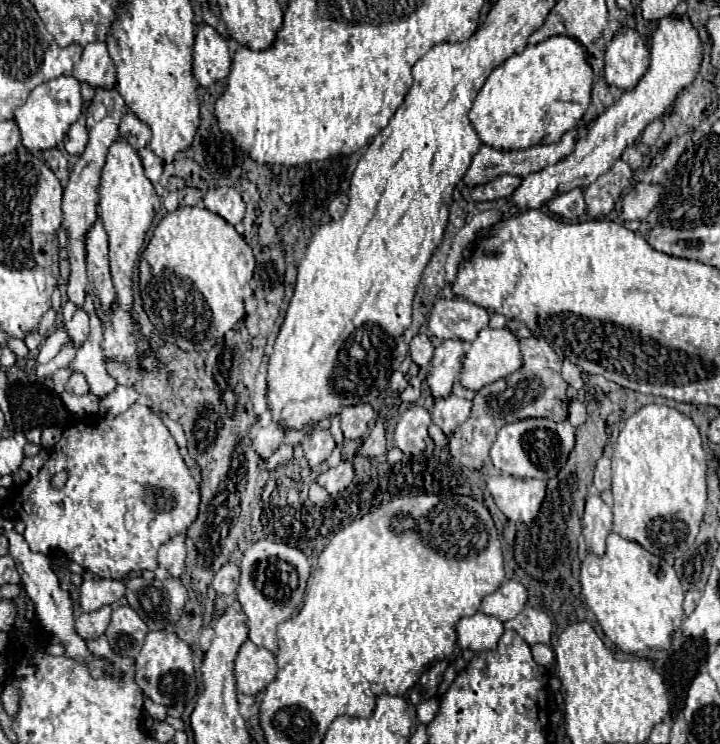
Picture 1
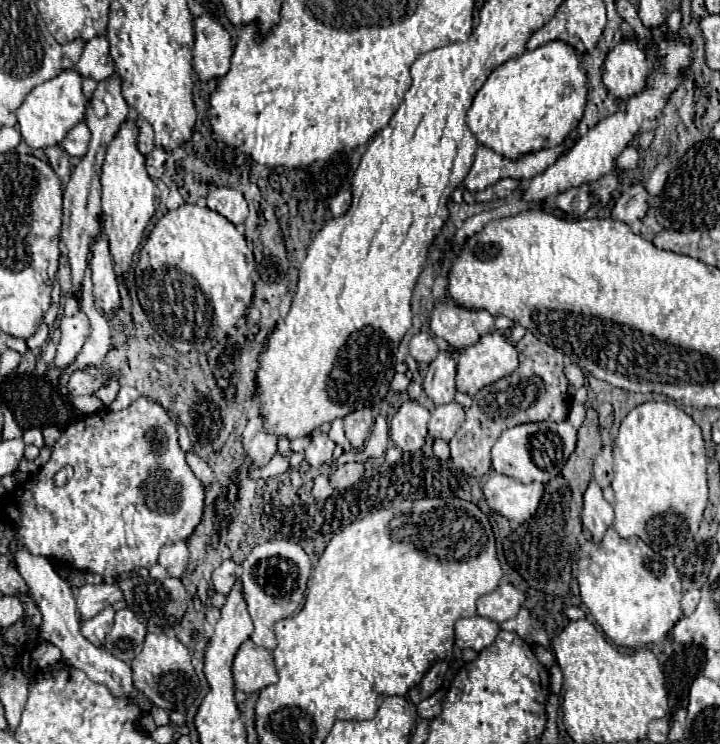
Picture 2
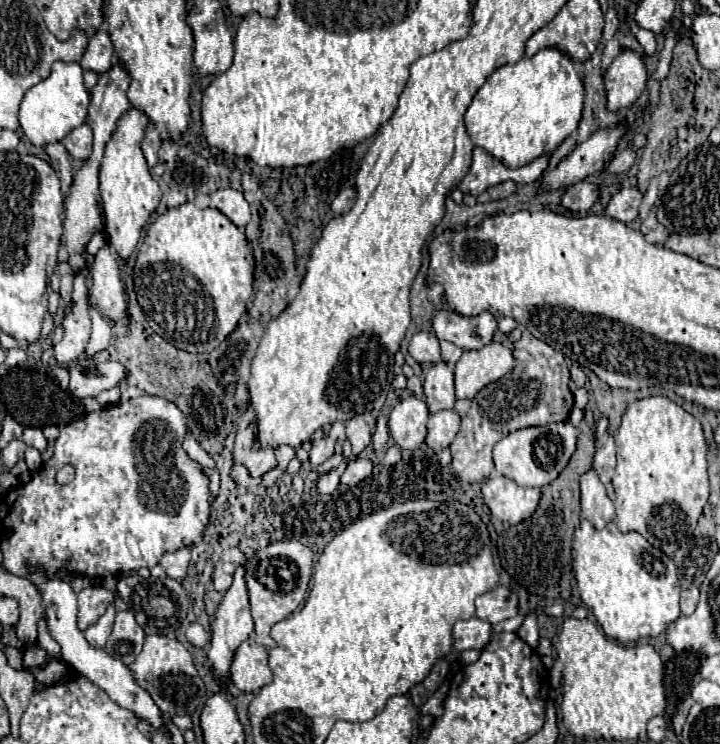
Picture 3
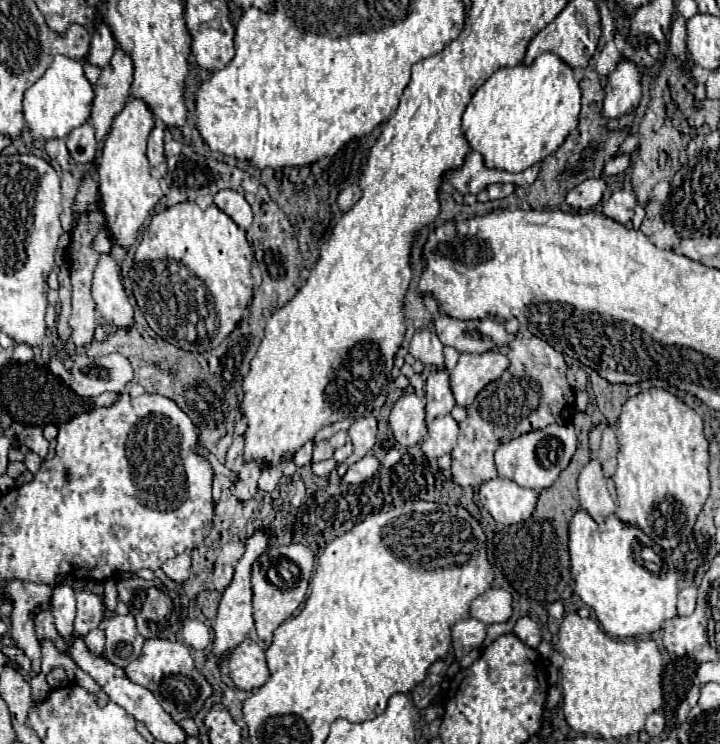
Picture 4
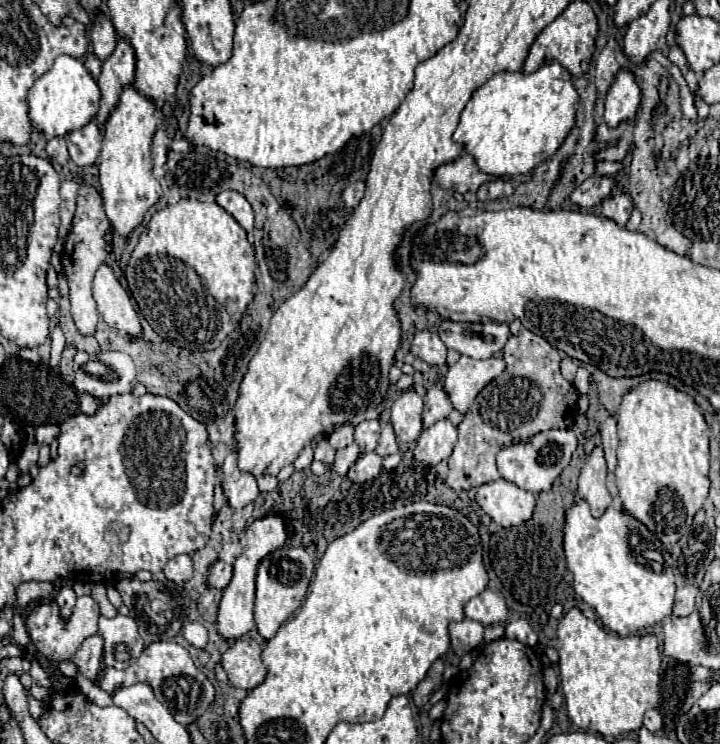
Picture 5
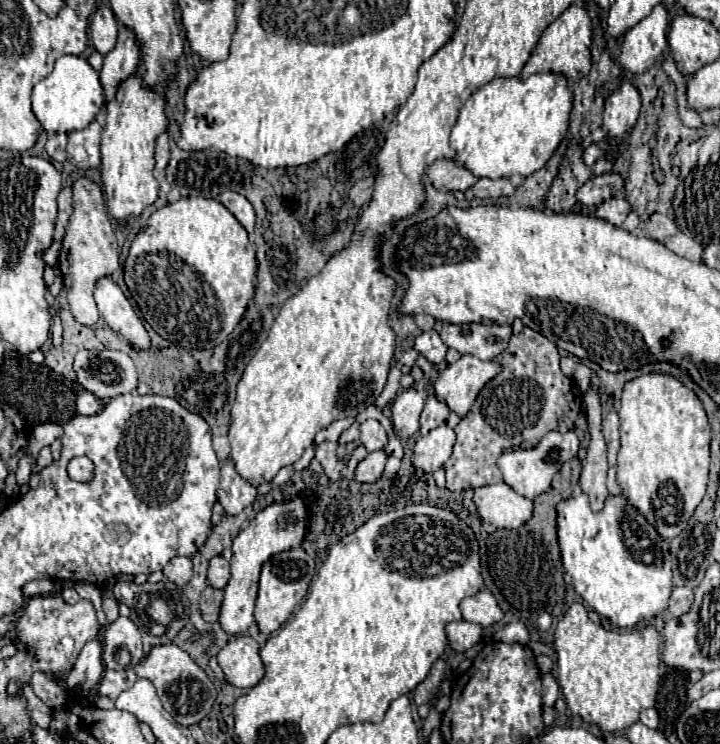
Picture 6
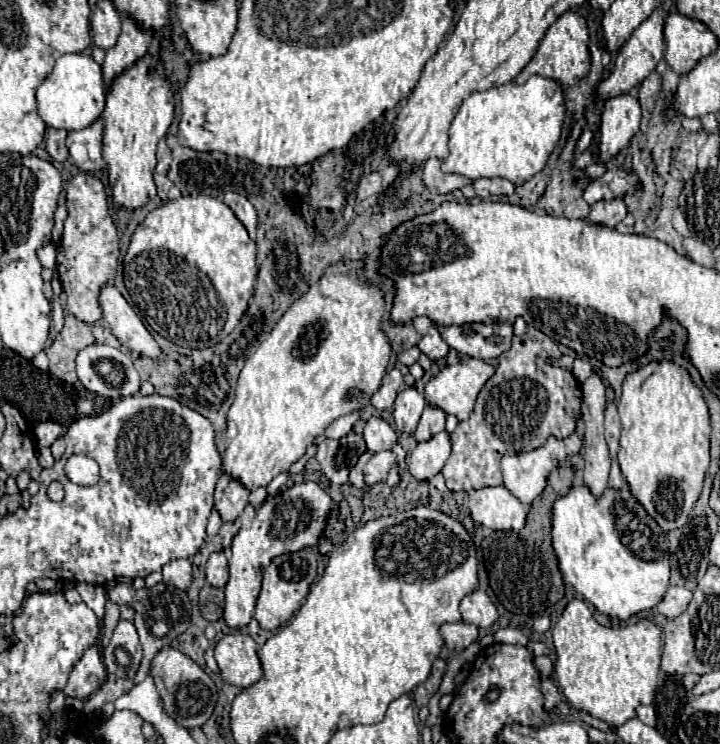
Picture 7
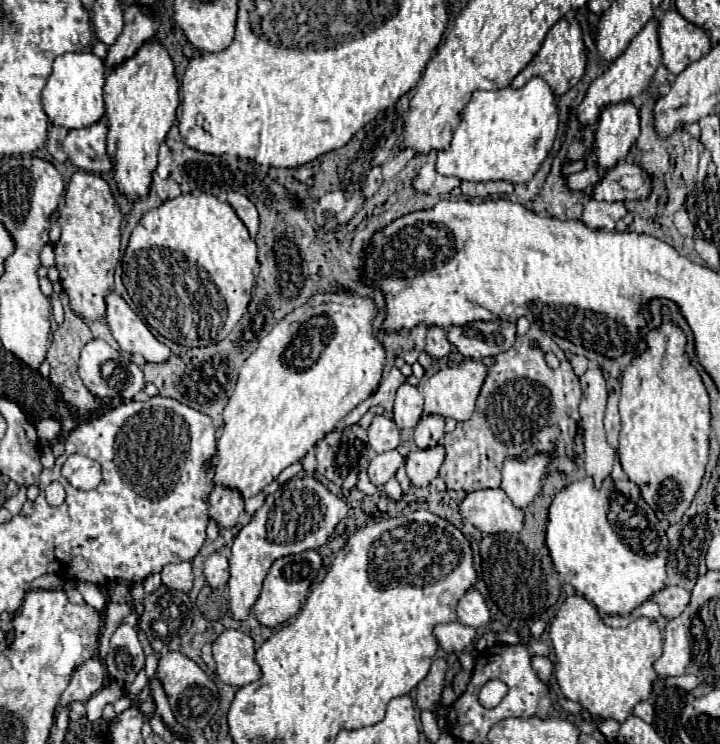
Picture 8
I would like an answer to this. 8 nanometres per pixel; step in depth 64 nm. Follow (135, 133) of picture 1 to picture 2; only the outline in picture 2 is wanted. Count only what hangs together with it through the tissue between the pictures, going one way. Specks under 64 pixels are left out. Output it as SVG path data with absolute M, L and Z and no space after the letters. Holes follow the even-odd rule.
M130 114L130 120L134 120L140 128L140 136L138 136L138 148L144 156L148 156L152 150L154 150L154 132L152 132L152 126L144 120L144 118L138 118L136 114Z

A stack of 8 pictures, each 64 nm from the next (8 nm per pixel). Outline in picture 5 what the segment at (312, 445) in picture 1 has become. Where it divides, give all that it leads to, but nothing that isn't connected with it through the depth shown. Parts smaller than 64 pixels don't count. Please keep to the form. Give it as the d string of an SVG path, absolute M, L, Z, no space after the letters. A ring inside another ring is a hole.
M320 440L316 444L316 450L314 450L314 460L320 460L320 462L332 466L334 464L334 454L336 454L336 450L330 446L330 442L328 440Z

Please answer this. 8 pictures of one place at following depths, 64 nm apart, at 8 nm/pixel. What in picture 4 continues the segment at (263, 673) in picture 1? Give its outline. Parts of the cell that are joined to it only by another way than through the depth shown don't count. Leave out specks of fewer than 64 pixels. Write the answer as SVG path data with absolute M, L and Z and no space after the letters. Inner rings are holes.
M246 638L244 642L240 642L228 654L226 668L234 686L246 692L258 690L270 678L266 658L264 658L264 648L252 638Z

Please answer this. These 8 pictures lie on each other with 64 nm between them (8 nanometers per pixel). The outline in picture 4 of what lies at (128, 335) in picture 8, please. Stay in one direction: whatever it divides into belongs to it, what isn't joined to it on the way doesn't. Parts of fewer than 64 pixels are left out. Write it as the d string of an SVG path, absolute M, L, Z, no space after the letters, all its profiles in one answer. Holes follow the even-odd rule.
M102 254L96 270L92 296L96 302L96 312L116 328L134 326L134 308L128 302L124 286L120 282L118 266L110 254Z

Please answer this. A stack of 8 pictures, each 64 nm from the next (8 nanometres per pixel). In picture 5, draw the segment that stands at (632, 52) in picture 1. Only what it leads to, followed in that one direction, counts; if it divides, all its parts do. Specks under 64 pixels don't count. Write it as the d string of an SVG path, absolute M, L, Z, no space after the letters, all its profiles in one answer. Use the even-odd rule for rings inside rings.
M620 70L606 96L604 122L610 128L616 128L620 122L632 122L636 118L638 106L640 106L640 88L630 72Z

